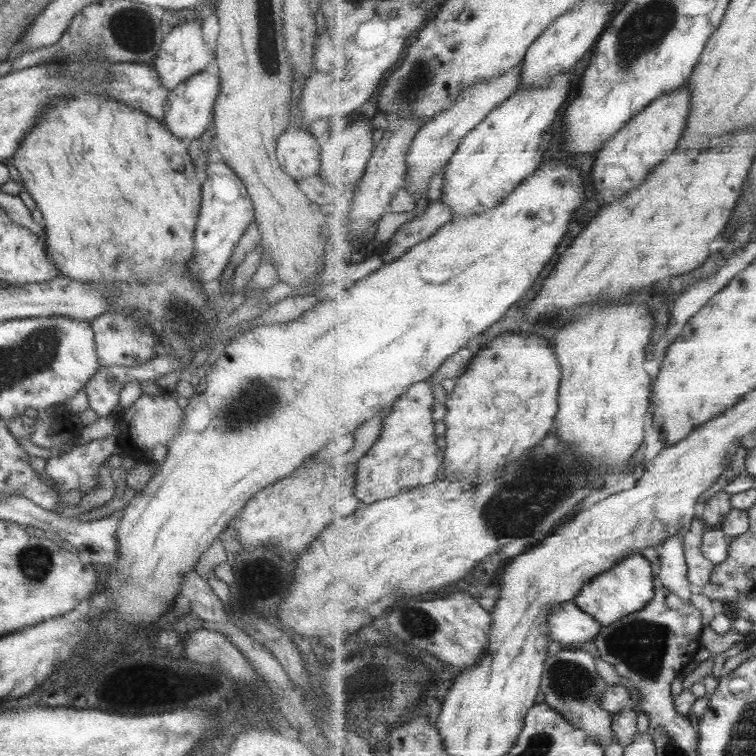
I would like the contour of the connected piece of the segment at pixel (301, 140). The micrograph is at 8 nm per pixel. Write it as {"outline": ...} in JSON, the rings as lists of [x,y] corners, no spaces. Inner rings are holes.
{"outline":[[[288,127],[277,140],[277,159],[292,178],[314,176],[320,168],[321,145],[308,130]]]}

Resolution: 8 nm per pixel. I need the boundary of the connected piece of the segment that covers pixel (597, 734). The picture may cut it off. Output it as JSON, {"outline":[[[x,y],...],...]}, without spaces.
{"outline":[[[567,647],[547,660],[543,685],[546,702],[568,716],[578,728],[584,728],[608,750],[615,740],[615,715],[603,707],[603,702],[611,687],[598,672],[596,658],[586,650]]]}

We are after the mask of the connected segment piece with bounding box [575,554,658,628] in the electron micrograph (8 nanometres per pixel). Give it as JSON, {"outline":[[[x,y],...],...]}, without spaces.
{"outline":[[[642,554],[630,555],[622,564],[612,570],[597,576],[582,590],[575,601],[580,608],[590,613],[603,628],[616,624],[626,616],[644,610],[657,595],[657,585],[654,584],[654,566]]]}

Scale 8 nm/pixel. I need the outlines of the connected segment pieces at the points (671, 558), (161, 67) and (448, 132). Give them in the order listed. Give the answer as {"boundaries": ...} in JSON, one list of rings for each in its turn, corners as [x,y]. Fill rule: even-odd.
{"boundaries":[[[[684,534],[671,536],[659,547],[661,552],[661,578],[666,587],[670,587],[674,593],[690,601],[695,587],[689,577]]],[[[185,22],[182,26],[174,27],[162,39],[157,55],[148,62],[156,70],[160,83],[166,90],[176,88],[178,84],[186,82],[190,77],[204,71],[212,56],[206,52],[202,39],[202,27],[199,22]]],[[[517,66],[510,72],[504,72],[504,75],[500,75],[500,77],[482,81],[482,83],[459,94],[458,100],[455,100],[455,103],[450,108],[441,112],[434,120],[430,120],[428,124],[422,127],[422,130],[414,139],[408,158],[409,174],[407,182],[409,192],[415,203],[420,202],[420,198],[427,199],[428,204],[432,202],[431,184],[433,178],[445,166],[450,164],[450,161],[458,152],[462,141],[473,130],[476,130],[489,117],[491,112],[494,112],[494,110],[519,92],[522,76],[524,76],[523,66]]]]}

